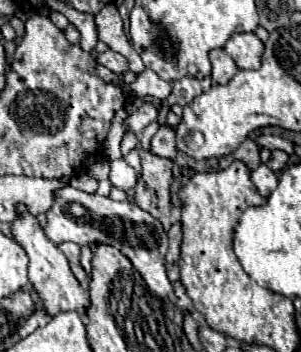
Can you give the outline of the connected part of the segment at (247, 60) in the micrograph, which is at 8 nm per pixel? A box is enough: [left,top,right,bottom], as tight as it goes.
[225,33,263,69]

